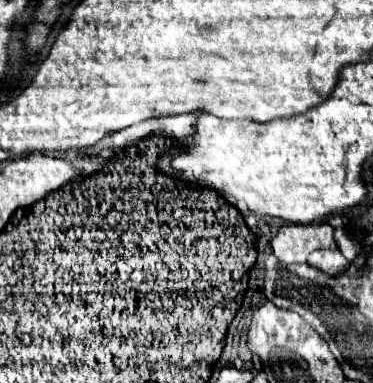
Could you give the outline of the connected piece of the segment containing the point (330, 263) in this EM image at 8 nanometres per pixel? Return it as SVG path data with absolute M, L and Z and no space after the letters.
M315 250L307 262L319 270L325 270L325 274L335 274L337 270L345 270L345 266L349 266L339 250Z

